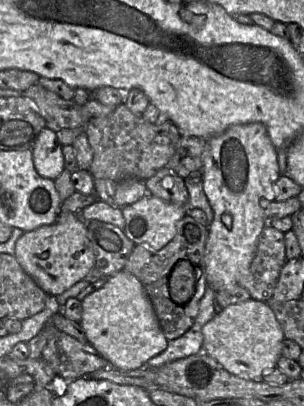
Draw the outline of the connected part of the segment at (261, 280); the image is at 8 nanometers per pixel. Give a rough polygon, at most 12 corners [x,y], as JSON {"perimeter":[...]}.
{"perimeter":[[266,224],[239,285],[267,302],[286,262],[284,233]]}

